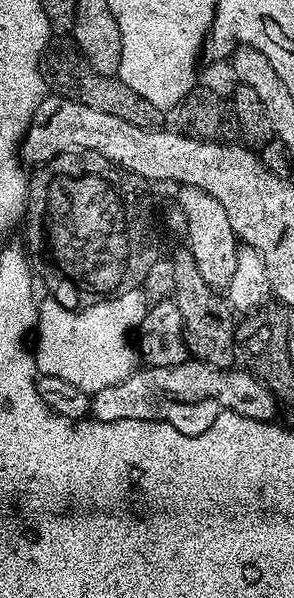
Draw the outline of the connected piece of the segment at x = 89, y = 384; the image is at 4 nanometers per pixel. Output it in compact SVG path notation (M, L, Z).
M128 294L115 302L105 303L103 306L85 311L84 315L80 316L64 314L56 303L48 305L41 302L38 307L38 338L34 344L34 358L39 374L60 377L70 385L76 386L78 390L87 393L95 393L115 383L121 383L126 374L126 368L124 368L126 355L120 350L120 347L124 348L126 324L140 319L144 313L144 303L140 294Z

